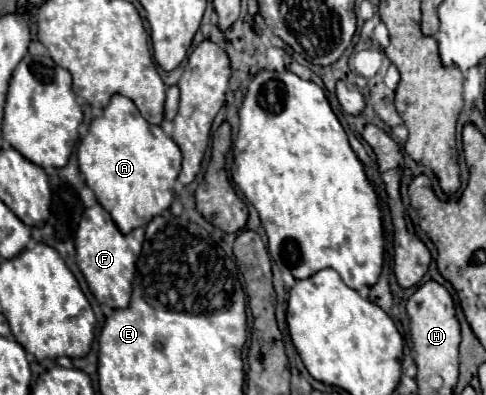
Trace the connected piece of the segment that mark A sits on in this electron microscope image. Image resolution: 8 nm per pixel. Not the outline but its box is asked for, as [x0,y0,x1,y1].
[77,95,181,235]

